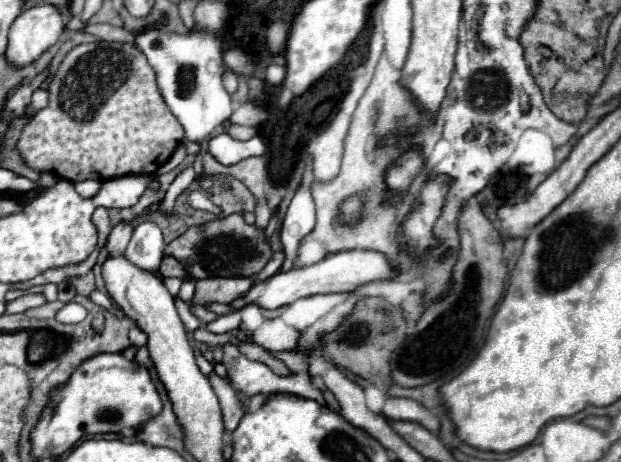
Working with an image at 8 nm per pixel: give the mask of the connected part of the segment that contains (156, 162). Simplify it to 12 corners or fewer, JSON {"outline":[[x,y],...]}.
{"outline":[[131,44],[75,46],[17,148],[71,182],[183,140]]}

